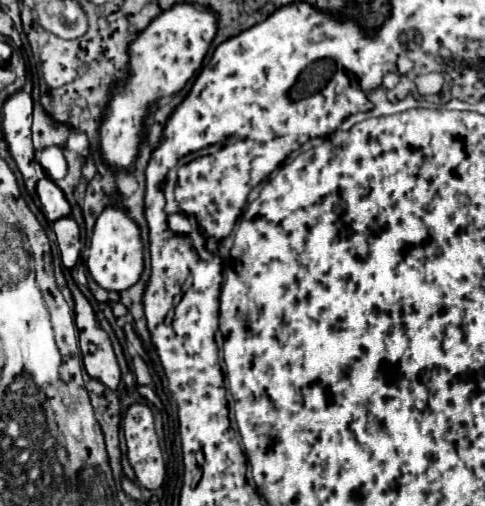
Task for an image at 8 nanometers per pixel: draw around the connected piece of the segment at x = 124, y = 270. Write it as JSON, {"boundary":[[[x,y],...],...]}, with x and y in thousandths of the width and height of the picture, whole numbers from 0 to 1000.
{"boundary":[[[229,403],[204,423],[184,486],[179,530],[188,549],[208,569],[237,573],[237,577],[270,569],[291,549],[295,530],[299,530],[291,455],[278,443],[278,435],[266,431],[266,423],[249,407]]]}

